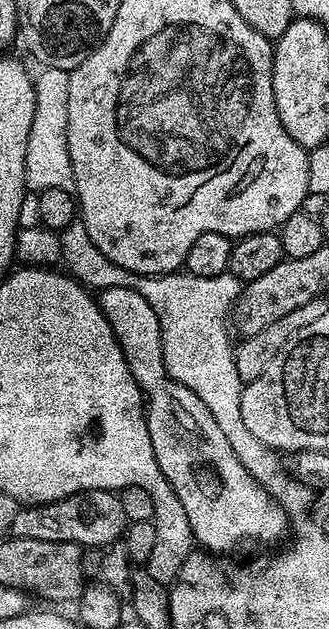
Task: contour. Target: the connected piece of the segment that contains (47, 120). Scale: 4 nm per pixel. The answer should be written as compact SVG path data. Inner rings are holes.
M44 67L34 79L34 118L30 126L30 135L26 142L25 178L30 191L40 192L49 187L74 187L75 178L72 176L72 161L69 160L68 150L68 76L69 72L61 69Z

